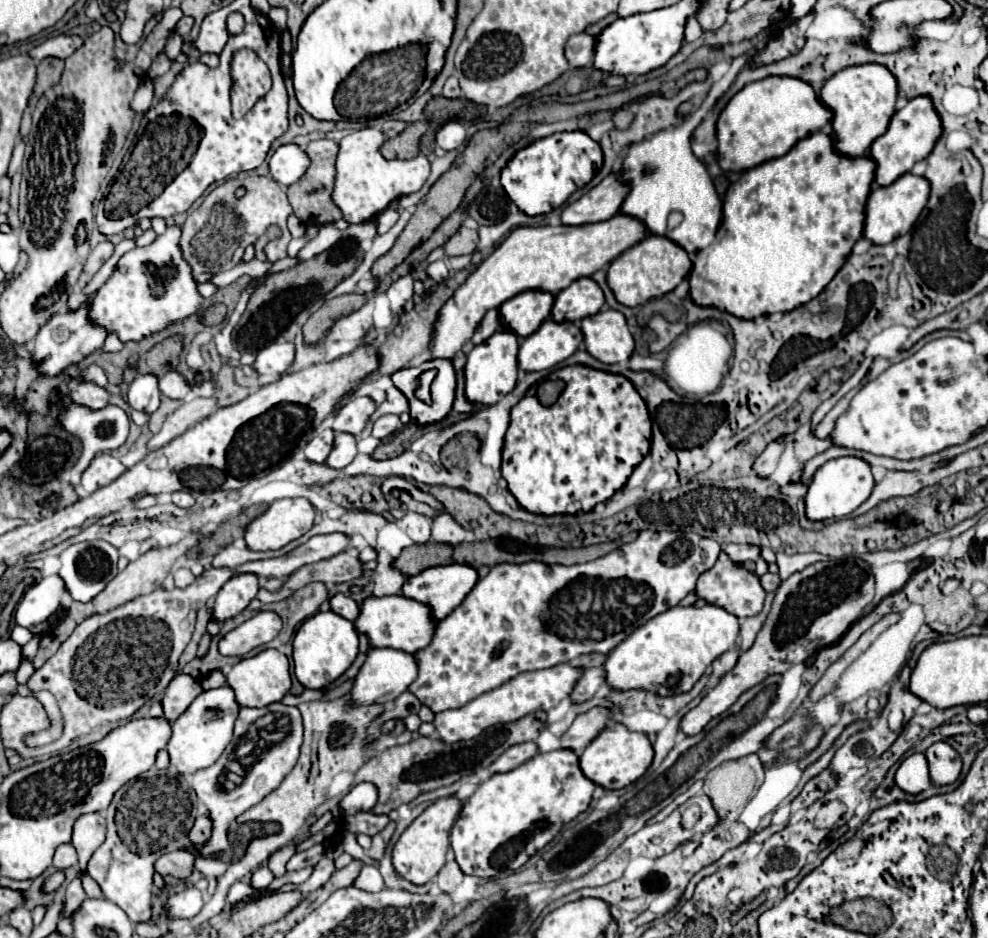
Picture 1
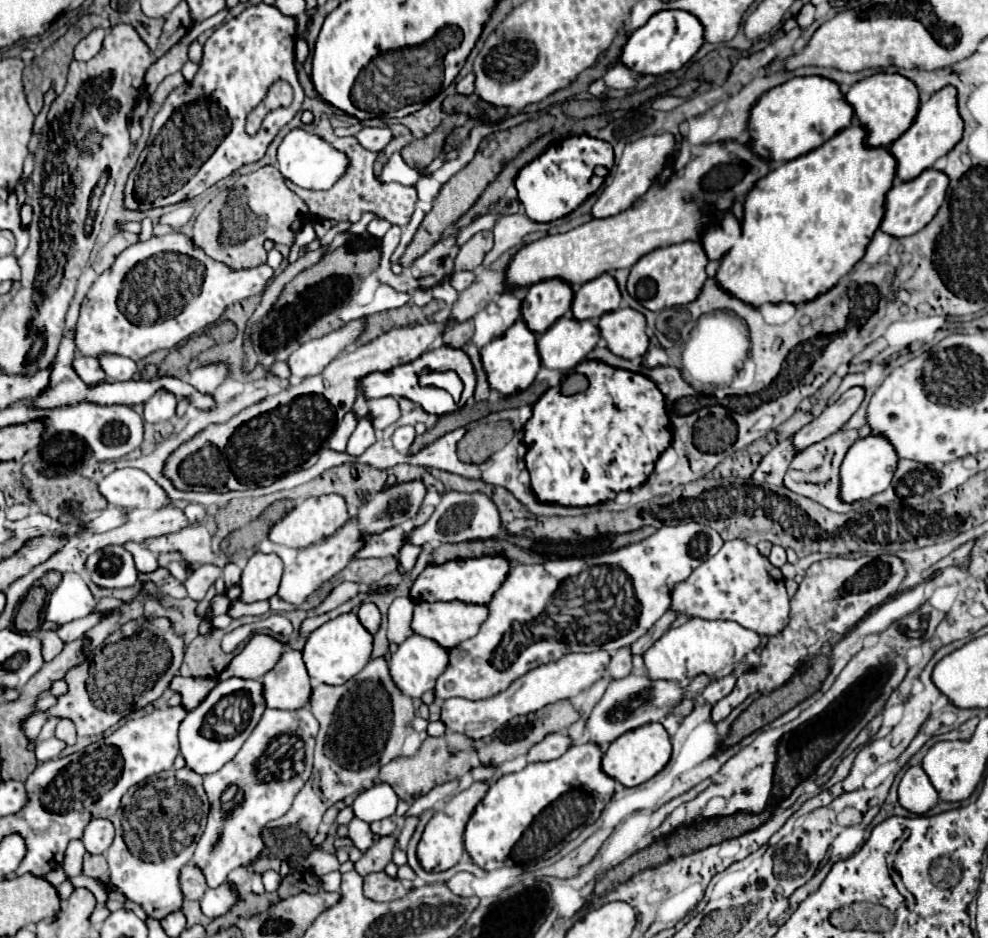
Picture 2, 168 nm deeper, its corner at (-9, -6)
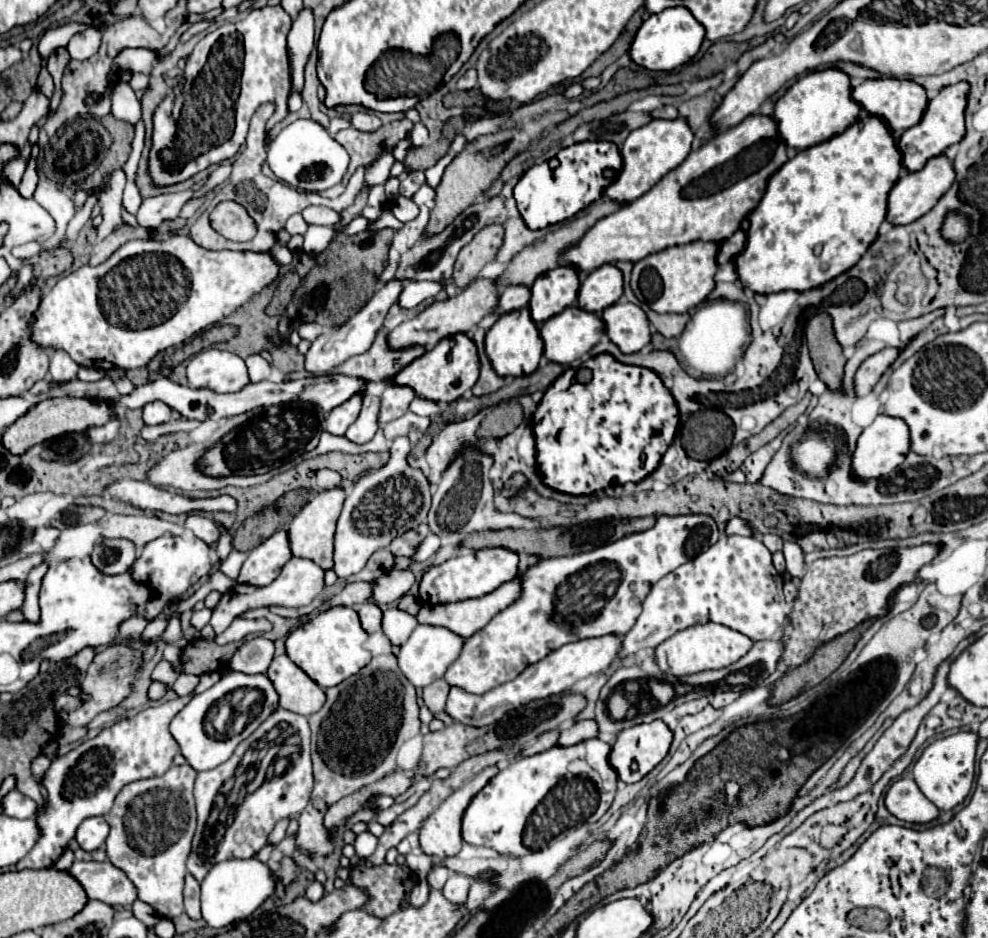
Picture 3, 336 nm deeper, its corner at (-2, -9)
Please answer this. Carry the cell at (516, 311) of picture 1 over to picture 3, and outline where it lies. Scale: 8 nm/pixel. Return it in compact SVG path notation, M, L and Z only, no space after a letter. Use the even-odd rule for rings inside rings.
M556 266L536 278L532 286L530 314L534 322L544 322L564 308L572 306L578 298L580 276L574 266Z

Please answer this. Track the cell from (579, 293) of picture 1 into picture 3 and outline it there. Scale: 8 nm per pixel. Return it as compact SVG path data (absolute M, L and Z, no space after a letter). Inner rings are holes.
M604 264L592 270L578 292L578 306L588 312L602 312L618 302L624 292L622 272L614 264Z

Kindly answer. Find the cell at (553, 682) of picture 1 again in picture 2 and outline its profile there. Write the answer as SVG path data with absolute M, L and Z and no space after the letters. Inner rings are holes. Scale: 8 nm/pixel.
M605 651L597 653L569 653L561 657L561 661L541 665L527 675L519 677L509 685L509 689L501 691L495 697L489 697L485 701L465 701L461 697L453 697L449 701L443 701L441 709L441 721L445 723L447 729L455 733L463 733L469 739L483 739L503 727L507 721L511 721L517 715L527 715L535 713L541 707L549 703L557 703L561 699L573 699L577 693L589 689L595 681L599 681L605 675L605 665L609 663L609 655Z

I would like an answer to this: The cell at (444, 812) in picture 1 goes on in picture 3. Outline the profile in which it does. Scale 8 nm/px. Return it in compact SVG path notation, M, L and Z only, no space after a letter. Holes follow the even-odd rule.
M488 766L484 768L480 774L476 774L472 780L468 780L466 784L462 784L456 792L452 792L422 824L420 828L420 848L426 852L426 854L434 854L438 858L450 858L450 856L456 856L462 848L462 816L464 816L464 810L468 808L470 800L474 798L474 794L478 794L486 784L488 780L498 774L498 766Z

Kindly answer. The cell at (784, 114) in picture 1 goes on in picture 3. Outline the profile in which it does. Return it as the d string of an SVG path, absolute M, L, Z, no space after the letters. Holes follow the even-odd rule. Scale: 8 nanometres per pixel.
M838 68L816 70L798 78L798 82L792 88L788 88L788 92L778 100L774 110L780 136L786 140L790 148L804 150L842 134L858 118L858 112L862 110L850 94L850 76Z

